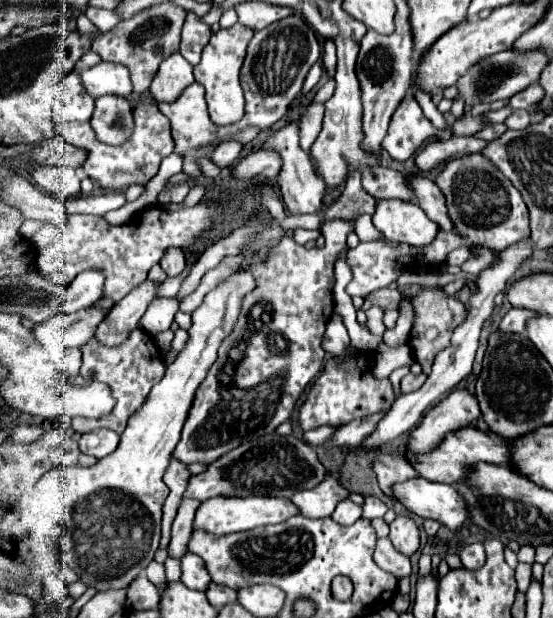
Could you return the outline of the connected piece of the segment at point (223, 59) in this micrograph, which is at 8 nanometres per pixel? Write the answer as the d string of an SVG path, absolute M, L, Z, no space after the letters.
M235 24L233 28L227 30L217 30L213 32L209 44L203 50L201 62L195 66L193 74L199 84L205 86L205 100L209 108L209 116L215 124L231 124L241 120L243 116L243 90L239 86L239 68L245 58L247 44L255 32L251 28L245 28L243 24Z

